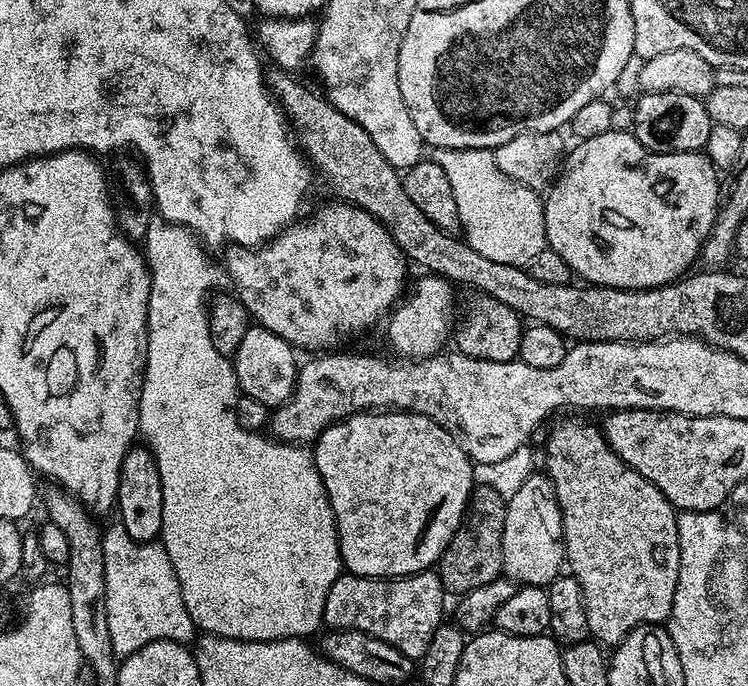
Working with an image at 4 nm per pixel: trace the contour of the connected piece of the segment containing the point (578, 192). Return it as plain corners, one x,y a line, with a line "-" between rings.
613,130
606,134
598,134
598,138
581,140
577,148
567,153
562,167
554,183
547,189
544,201
544,221
546,222
547,247
558,250
562,258
572,267
573,273
580,276
581,281
602,288
661,288
663,284
673,283
685,275
693,267
695,260
701,255
704,240
716,221
716,211
720,205
722,180
719,180
718,169
703,151
698,152
650,152
636,141
631,131

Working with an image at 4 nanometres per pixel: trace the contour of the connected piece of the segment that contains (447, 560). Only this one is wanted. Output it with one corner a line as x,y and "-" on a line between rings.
476,484
468,495
468,507
464,513
464,521
450,538
446,550
438,561
438,575
445,593
463,594
470,590
478,590
478,586
486,586
501,575
502,534
506,522
506,498
498,494
491,486

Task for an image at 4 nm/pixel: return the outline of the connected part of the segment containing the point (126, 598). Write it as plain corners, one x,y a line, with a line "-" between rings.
113,524
103,533
103,565
106,573
106,622
112,652
118,658
136,653
152,641
195,641
198,629
182,601
182,592
170,555
164,546
152,541
140,544
124,527

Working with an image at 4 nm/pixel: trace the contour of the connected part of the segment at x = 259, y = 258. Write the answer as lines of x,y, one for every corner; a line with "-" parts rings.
347,202
335,203
322,205
305,224
289,224
259,248
232,246
227,249
226,276
237,284
235,295
246,306
249,317
259,327
278,334
278,338
293,348
305,348
308,354
339,349
343,340
370,331
391,313
406,292
404,279
408,276
409,265
388,228
364,208

